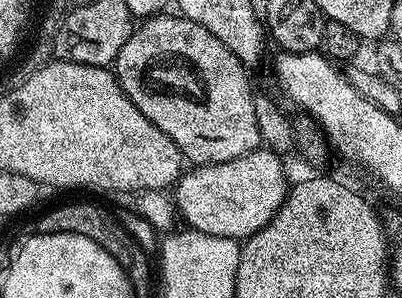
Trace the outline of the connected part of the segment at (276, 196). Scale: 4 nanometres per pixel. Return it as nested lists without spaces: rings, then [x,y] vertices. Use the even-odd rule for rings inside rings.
[[[256,149],[234,160],[194,166],[175,184],[175,207],[194,231],[215,237],[244,241],[254,235],[283,205],[287,194],[282,156],[268,149]]]

